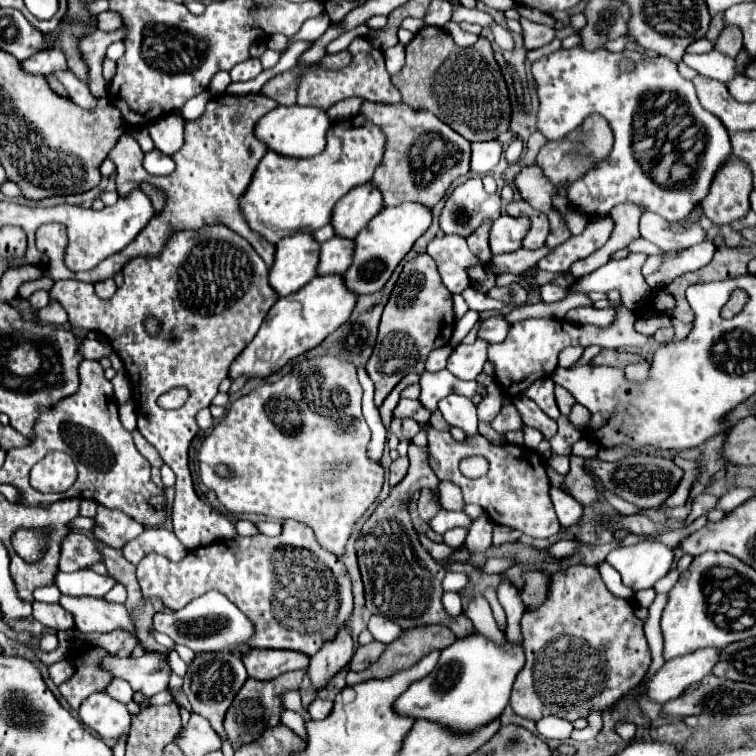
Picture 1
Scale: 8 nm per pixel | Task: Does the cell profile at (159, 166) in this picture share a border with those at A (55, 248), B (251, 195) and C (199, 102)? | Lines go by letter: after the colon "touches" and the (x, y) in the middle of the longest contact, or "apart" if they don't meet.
A: touches (155, 174)
B: apart
C: apart

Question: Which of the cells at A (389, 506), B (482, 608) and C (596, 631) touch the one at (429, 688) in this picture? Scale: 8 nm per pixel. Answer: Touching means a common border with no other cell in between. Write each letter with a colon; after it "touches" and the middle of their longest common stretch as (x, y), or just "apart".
A: touches (467, 636)
B: touches (491, 639)
C: touches (517, 674)

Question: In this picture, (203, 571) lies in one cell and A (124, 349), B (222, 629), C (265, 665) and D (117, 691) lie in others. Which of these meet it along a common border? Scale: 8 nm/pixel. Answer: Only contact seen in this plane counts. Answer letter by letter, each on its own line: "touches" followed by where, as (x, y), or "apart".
A: touches (213, 542)
B: touches (228, 600)
C: touches (284, 649)
D: apart

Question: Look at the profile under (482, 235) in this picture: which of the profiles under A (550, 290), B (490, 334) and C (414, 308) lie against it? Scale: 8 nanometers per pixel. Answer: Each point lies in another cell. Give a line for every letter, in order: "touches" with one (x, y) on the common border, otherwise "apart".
A: apart
B: apart
C: apart

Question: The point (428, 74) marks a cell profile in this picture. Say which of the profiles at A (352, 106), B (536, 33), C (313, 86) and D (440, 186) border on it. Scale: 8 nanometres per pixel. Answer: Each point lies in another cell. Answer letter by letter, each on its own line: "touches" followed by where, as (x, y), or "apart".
A: apart
B: apart
C: touches (397, 89)
D: touches (439, 119)

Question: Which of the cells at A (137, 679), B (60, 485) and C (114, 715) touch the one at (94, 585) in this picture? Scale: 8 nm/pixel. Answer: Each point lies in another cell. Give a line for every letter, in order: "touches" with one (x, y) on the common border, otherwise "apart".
A: apart
B: apart
C: apart

